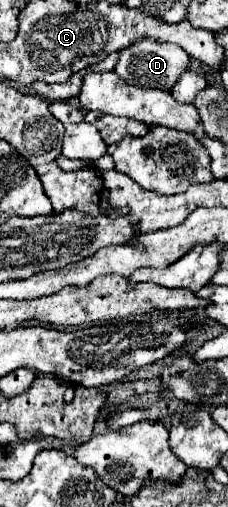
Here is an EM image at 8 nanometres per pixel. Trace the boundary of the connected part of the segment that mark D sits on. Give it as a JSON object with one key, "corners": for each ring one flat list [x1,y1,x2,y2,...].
{"corners":[[144,37,118,53,118,63,116,63,114,71,126,83,140,85,140,87,158,87,158,89,170,91,174,87,174,83,180,79,180,75,188,69,188,63,190,63,190,57,182,51,182,47]]}

